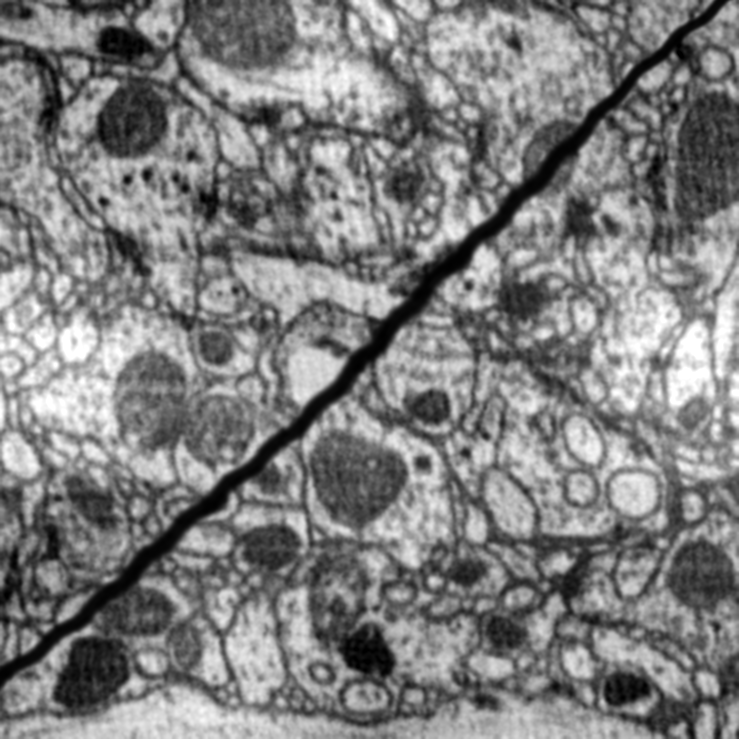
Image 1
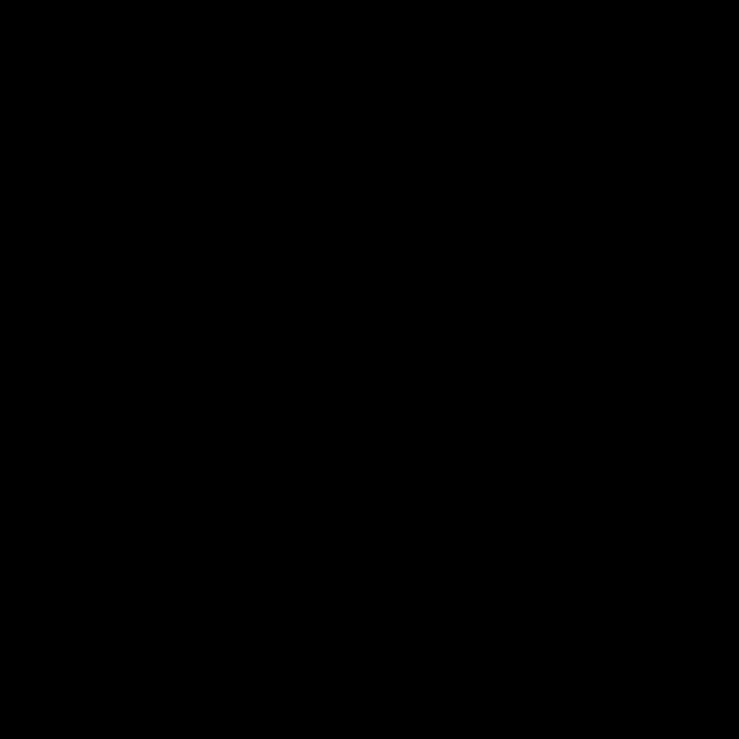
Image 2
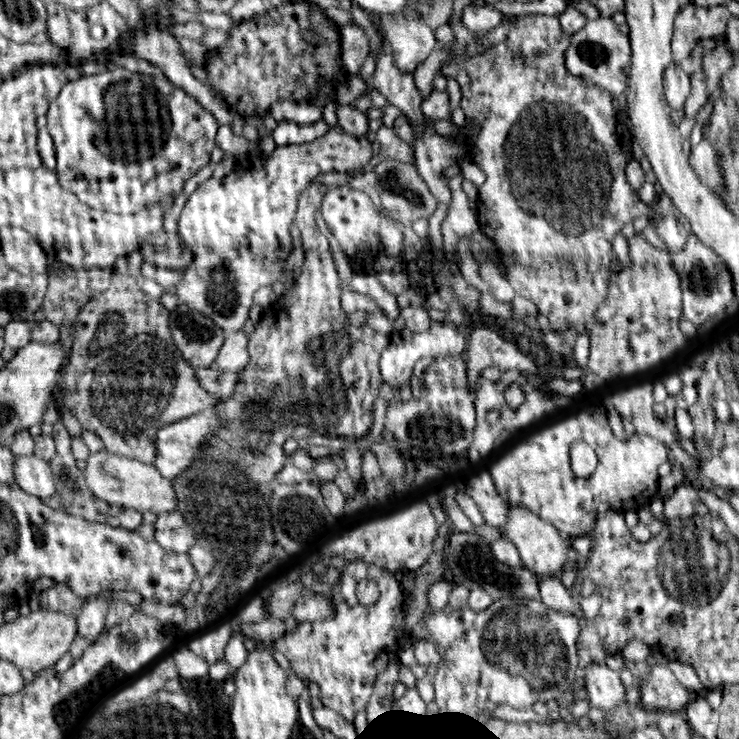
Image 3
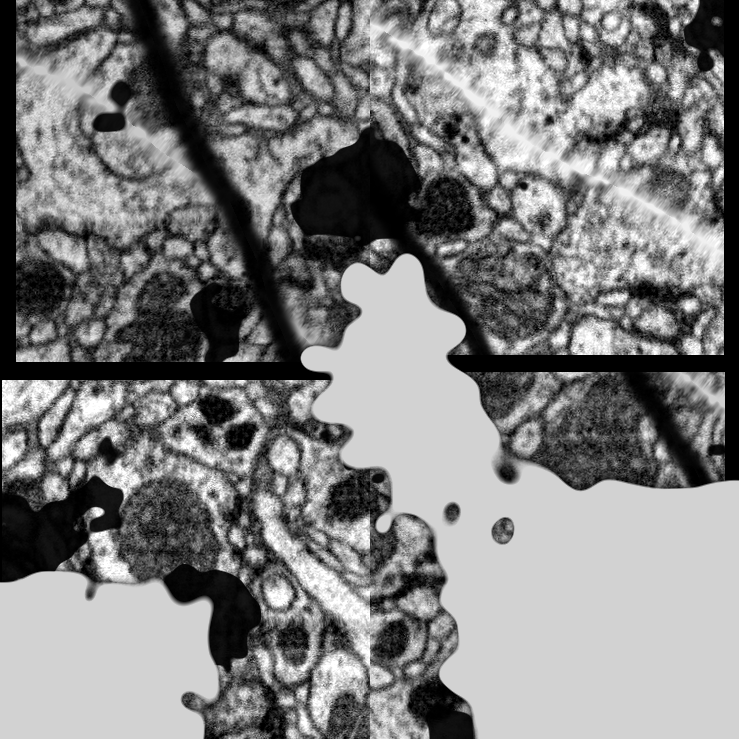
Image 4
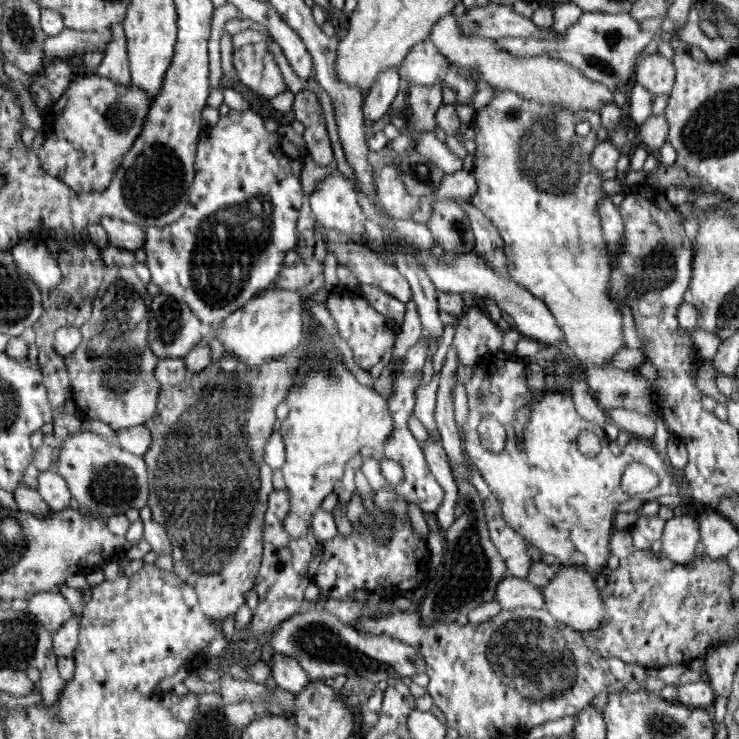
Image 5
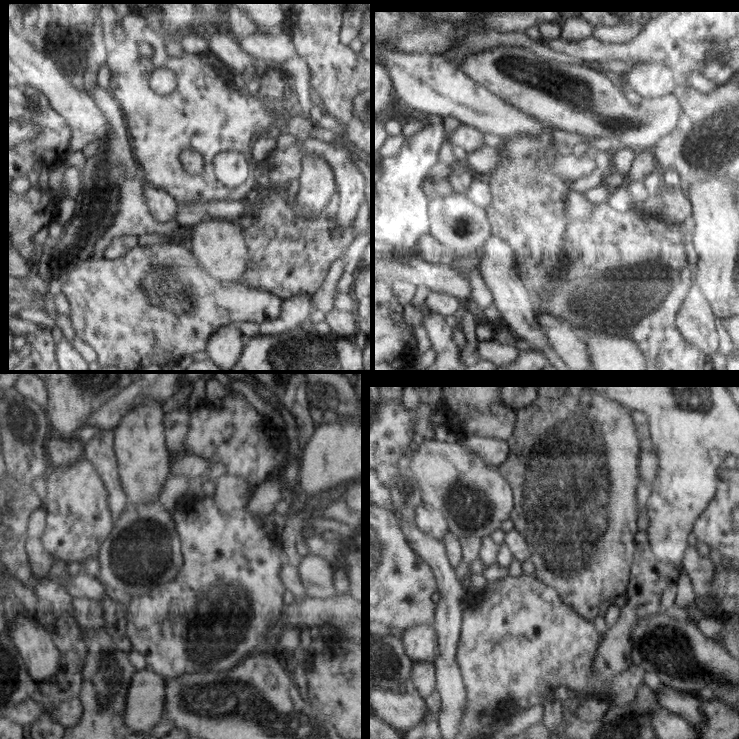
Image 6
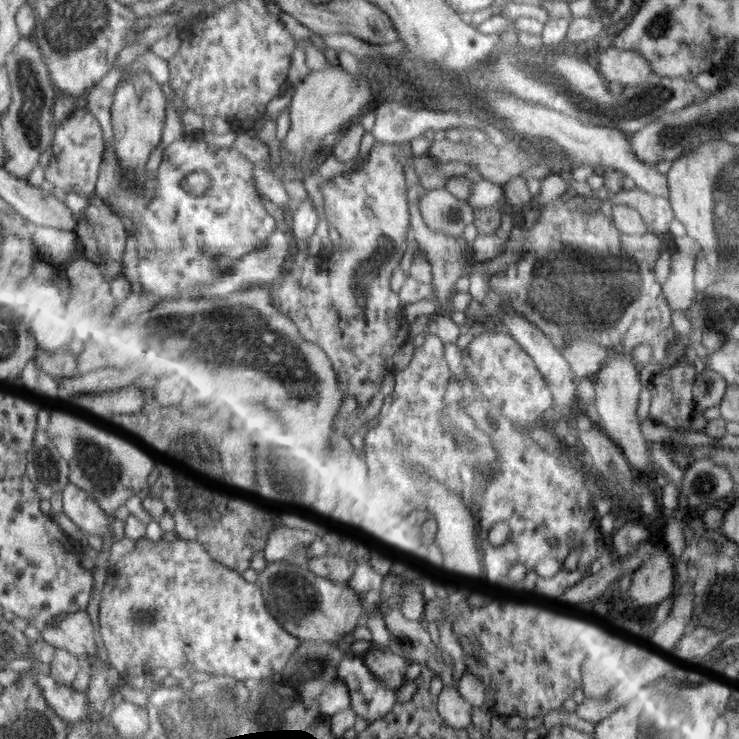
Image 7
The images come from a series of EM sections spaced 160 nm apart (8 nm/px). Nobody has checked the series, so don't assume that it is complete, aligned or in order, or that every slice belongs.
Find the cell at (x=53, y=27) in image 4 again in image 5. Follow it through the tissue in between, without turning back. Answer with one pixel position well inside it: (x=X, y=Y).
(x=70, y=42)

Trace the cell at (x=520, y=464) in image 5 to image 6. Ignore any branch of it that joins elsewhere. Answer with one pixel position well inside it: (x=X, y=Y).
(x=206, y=114)

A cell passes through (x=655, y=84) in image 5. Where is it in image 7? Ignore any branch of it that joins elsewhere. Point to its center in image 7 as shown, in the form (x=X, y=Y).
(x=627, y=69)

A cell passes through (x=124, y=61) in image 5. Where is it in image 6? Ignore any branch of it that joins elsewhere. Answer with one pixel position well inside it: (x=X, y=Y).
(x=100, y=451)

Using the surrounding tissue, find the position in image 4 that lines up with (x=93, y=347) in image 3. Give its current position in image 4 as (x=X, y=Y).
(x=125, y=332)

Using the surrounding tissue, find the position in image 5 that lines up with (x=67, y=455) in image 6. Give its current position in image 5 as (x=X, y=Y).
(x=76, y=81)

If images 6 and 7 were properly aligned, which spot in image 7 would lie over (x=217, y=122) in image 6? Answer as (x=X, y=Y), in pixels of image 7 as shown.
(x=566, y=498)

